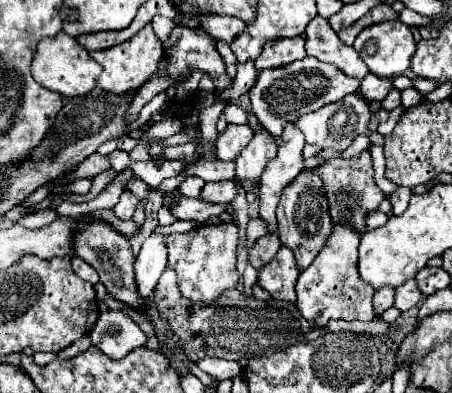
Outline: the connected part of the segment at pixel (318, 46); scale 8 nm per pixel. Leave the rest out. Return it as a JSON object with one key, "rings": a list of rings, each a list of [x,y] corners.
{"rings":[[[316,16],[306,28],[306,36],[308,36],[306,44],[308,56],[314,56],[322,62],[330,62],[348,76],[356,76],[360,80],[368,74],[368,68],[360,60],[358,52],[352,46],[346,46],[338,38],[338,34],[332,32],[332,28],[328,28],[328,20]]]}

